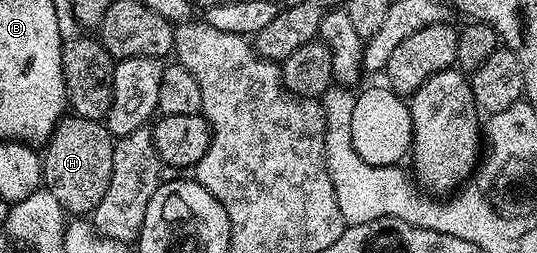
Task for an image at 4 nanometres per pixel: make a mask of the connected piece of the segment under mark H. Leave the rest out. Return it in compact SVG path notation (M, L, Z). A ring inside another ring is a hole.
M65 115L56 123L52 137L42 148L44 183L47 195L52 196L76 218L87 217L102 202L110 186L110 170L114 170L114 137L107 123Z

